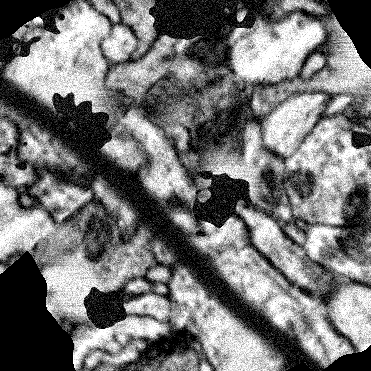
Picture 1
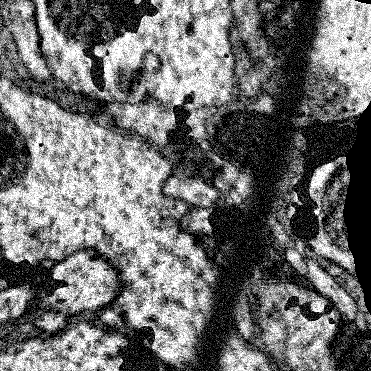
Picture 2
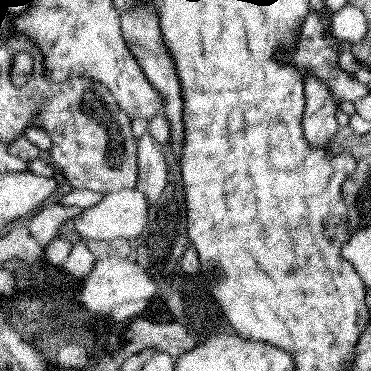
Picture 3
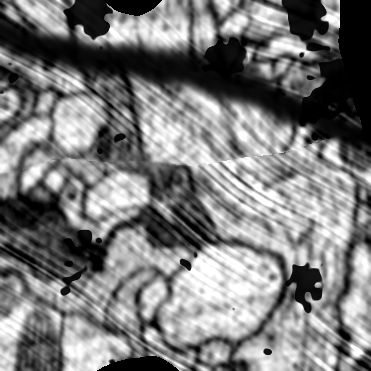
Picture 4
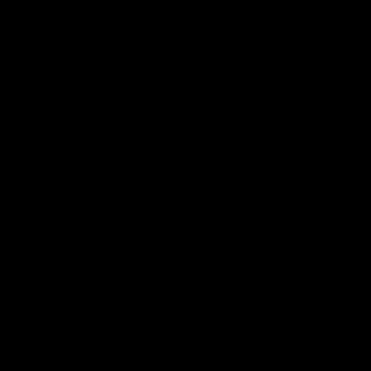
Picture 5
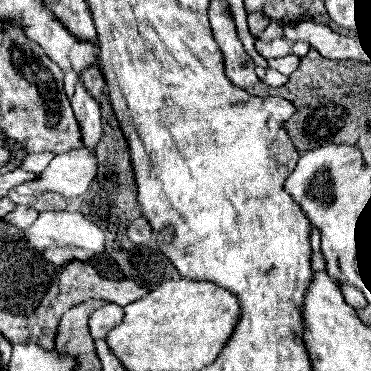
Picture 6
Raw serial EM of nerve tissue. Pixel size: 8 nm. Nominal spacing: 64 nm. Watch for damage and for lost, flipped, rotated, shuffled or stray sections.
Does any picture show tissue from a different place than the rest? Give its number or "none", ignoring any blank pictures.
2

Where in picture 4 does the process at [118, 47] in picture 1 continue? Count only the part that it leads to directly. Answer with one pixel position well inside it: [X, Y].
[156, 293]

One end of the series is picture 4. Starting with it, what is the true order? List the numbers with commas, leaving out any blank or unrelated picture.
4, 6, 3, 1

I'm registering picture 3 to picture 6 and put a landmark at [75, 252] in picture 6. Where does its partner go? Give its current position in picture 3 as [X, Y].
[138, 300]

